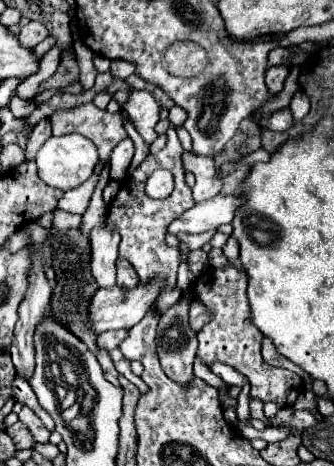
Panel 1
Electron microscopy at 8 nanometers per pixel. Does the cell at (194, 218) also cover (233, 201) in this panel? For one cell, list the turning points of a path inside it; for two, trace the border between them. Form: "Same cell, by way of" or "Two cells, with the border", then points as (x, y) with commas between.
Same cell, by way of (213, 213)

